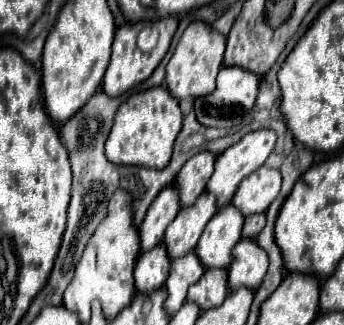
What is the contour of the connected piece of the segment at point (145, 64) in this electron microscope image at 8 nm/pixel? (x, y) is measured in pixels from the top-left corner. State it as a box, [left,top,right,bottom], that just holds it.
[102,18,178,96]

